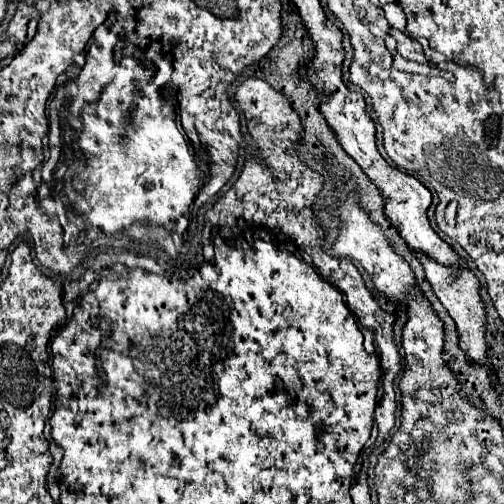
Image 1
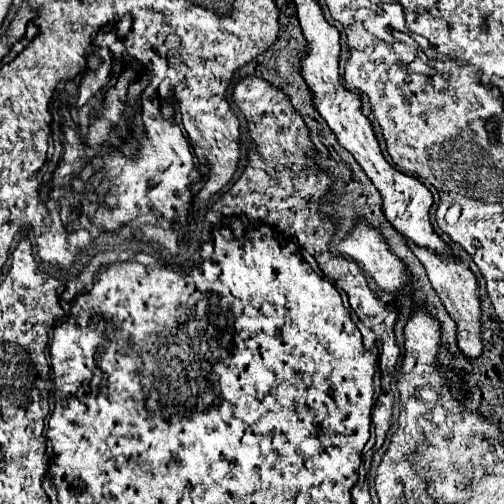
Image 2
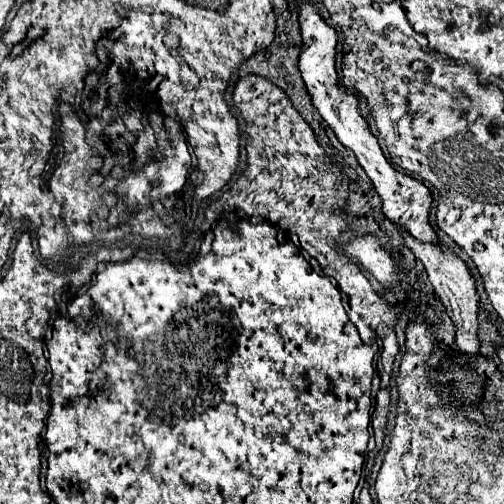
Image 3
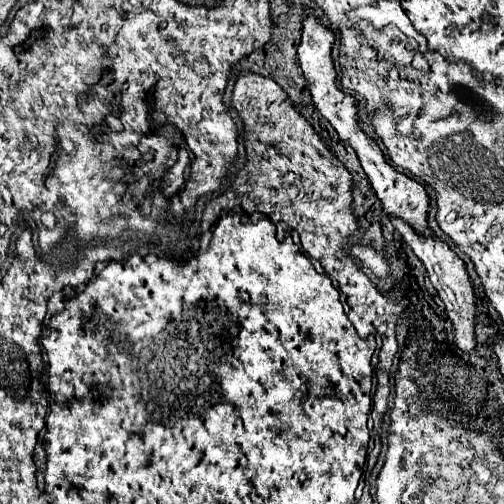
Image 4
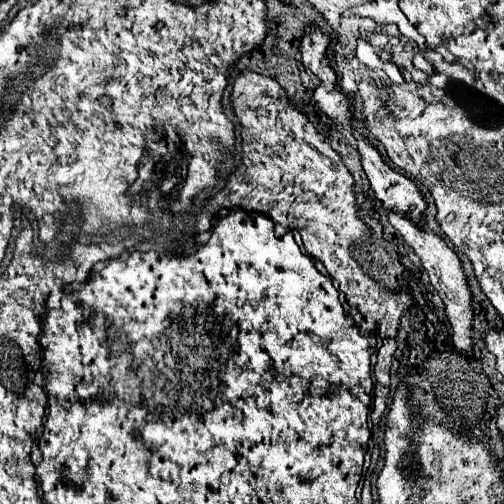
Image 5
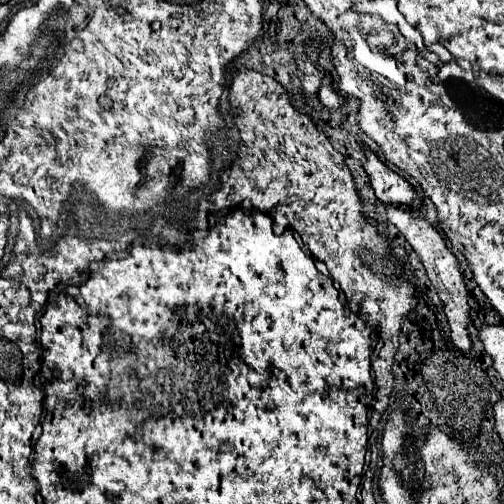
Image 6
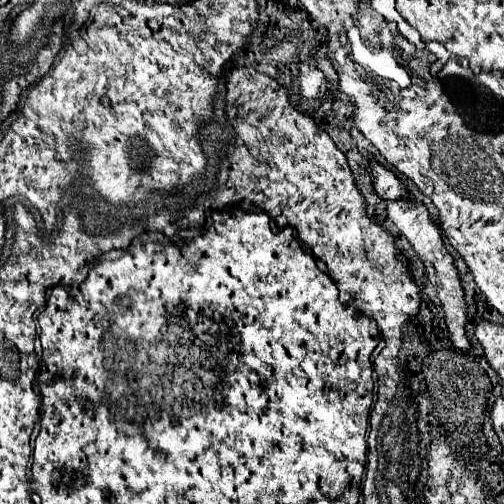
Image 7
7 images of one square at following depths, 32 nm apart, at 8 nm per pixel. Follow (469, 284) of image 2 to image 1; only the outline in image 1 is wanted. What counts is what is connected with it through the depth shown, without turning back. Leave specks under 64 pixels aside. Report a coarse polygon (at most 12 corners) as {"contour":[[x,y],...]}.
{"contour":[[416,252],[458,328],[462,352],[486,362],[484,302],[466,266]]}

